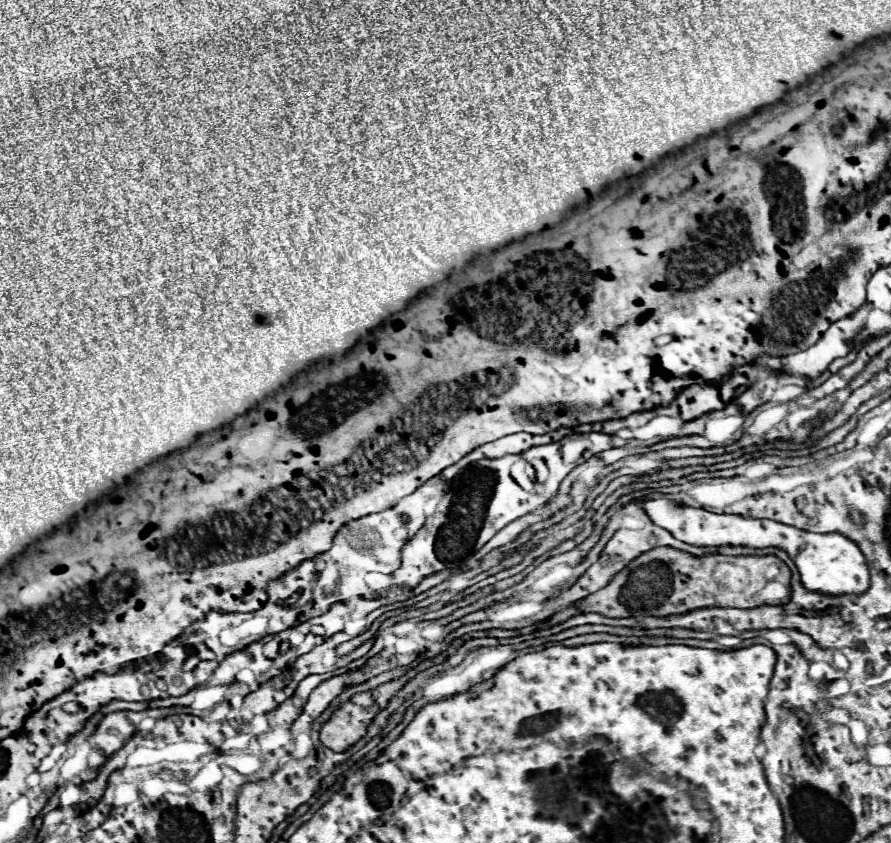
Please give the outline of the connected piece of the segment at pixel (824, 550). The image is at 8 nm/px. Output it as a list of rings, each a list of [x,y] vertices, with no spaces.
[[[647,499],[641,509],[649,519],[667,529],[675,539],[699,547],[721,547],[721,545],[747,545],[747,547],[781,547],[795,561],[801,581],[809,591],[827,595],[857,595],[869,589],[869,567],[859,545],[841,533],[811,533],[773,519],[747,519],[741,515],[717,515],[697,507],[679,507],[671,499]]]

